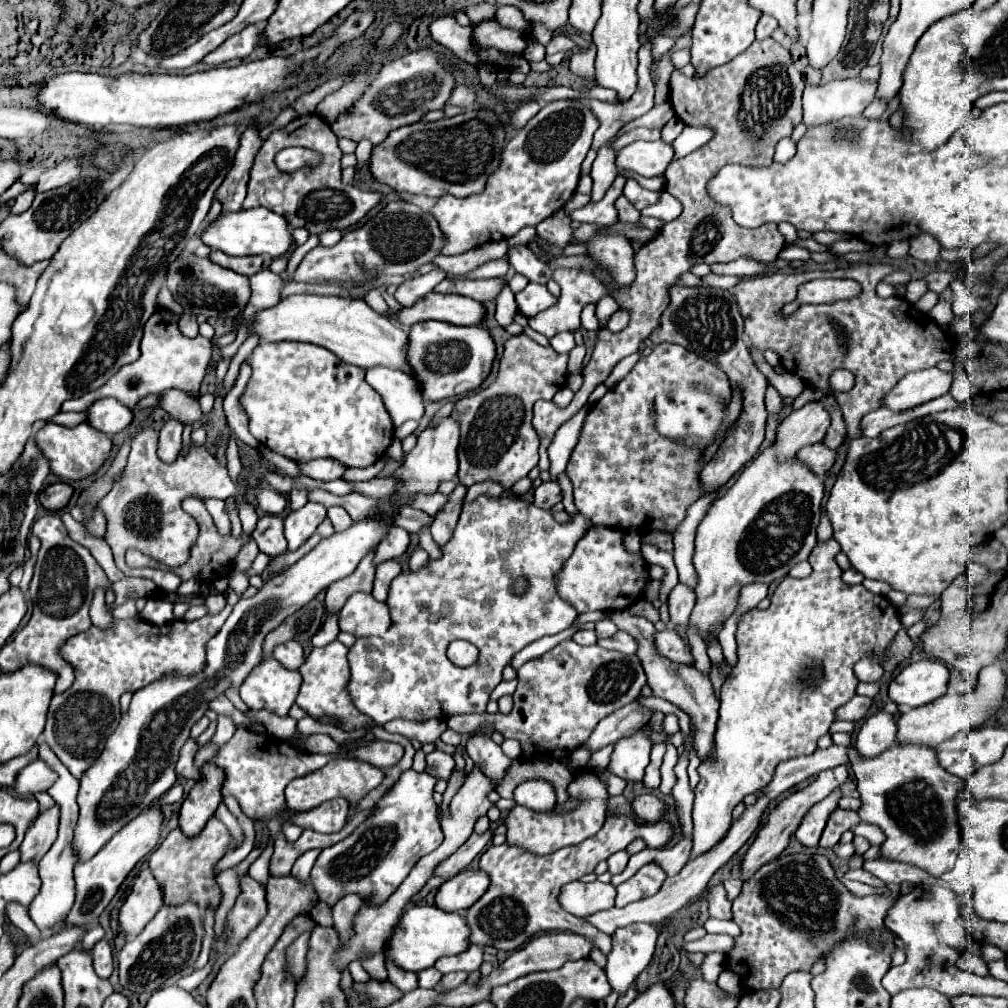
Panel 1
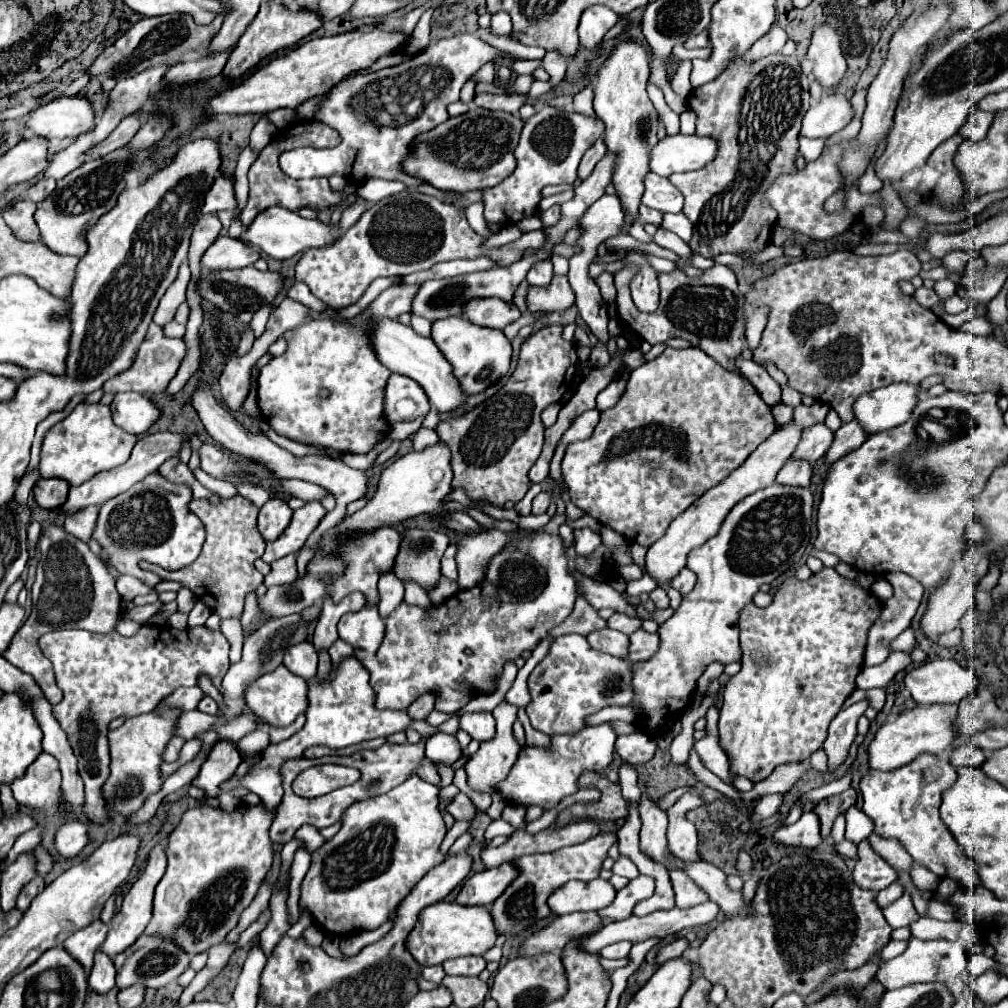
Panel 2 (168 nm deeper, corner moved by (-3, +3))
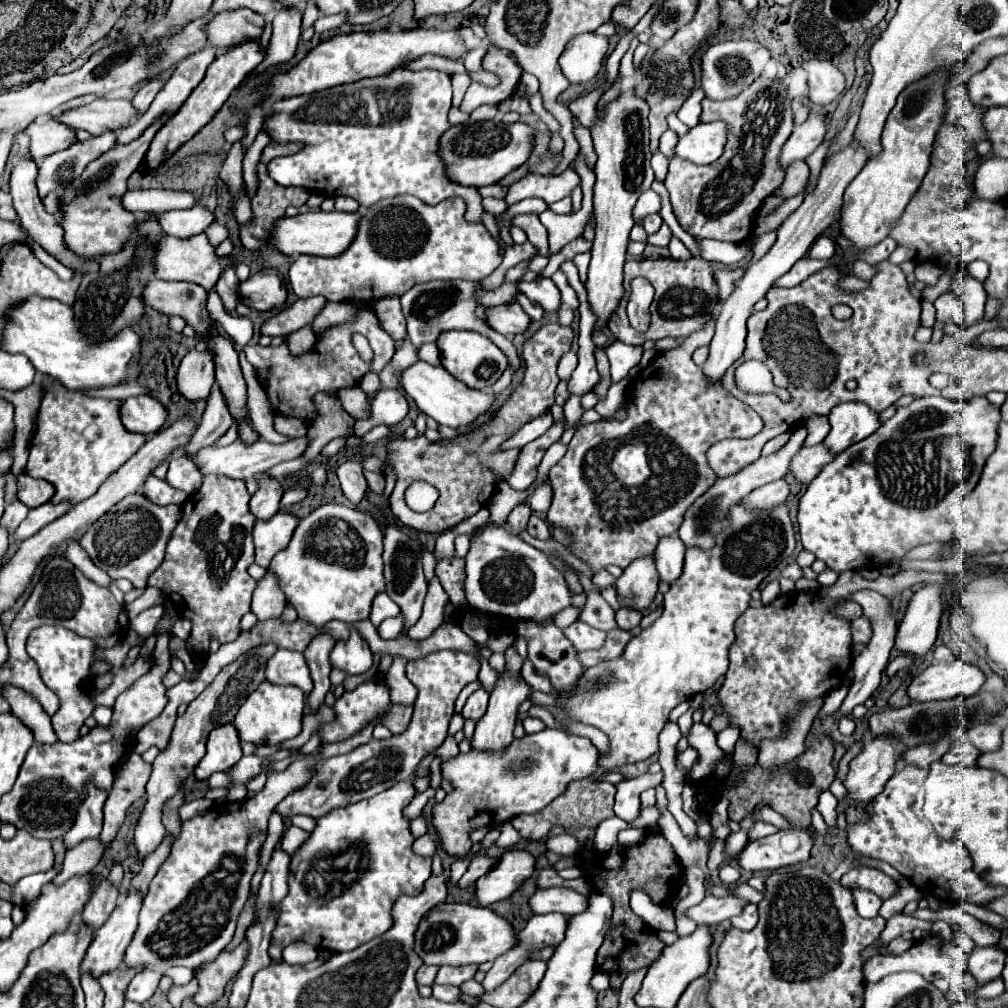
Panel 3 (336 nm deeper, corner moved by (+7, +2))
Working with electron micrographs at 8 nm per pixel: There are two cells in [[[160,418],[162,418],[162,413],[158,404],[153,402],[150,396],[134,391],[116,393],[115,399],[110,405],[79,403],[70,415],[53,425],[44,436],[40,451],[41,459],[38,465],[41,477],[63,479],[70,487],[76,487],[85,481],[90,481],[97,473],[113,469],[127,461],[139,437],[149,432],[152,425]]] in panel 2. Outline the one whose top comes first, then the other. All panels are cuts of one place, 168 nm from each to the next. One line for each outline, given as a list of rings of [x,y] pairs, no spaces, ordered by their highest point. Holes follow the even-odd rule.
[[[134,391],[116,393],[110,408],[114,423],[138,437],[149,432],[152,425],[162,418],[160,407],[150,396]]]
[[[82,402],[44,436],[38,469],[41,477],[63,479],[70,487],[76,487],[90,481],[97,473],[127,461],[138,439],[114,423],[110,405]]]

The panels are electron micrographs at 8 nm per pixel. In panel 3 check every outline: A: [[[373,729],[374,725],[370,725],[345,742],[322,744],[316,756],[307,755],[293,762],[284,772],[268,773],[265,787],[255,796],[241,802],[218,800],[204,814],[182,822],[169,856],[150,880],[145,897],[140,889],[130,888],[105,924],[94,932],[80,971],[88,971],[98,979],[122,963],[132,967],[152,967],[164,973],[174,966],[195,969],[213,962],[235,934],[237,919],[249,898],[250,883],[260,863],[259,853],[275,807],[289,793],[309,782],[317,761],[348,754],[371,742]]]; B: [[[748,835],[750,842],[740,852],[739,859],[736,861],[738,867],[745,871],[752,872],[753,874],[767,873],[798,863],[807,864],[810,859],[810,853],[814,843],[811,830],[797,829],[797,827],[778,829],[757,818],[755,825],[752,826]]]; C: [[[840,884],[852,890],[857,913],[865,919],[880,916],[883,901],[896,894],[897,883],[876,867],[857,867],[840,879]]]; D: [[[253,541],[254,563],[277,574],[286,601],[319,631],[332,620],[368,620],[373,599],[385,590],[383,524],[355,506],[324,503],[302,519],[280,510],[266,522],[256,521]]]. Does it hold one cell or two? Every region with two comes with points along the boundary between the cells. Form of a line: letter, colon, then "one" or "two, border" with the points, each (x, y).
A: two, border (144, 897), (138, 914), (137, 927), (124, 951), (124, 962)
B: two, border (778, 830), (772, 834), (750, 841)
C: two, border (852, 890), (855, 888), (868, 889), (884, 900)
D: two, border (300, 519), (288, 543), (270, 560), (267, 569)

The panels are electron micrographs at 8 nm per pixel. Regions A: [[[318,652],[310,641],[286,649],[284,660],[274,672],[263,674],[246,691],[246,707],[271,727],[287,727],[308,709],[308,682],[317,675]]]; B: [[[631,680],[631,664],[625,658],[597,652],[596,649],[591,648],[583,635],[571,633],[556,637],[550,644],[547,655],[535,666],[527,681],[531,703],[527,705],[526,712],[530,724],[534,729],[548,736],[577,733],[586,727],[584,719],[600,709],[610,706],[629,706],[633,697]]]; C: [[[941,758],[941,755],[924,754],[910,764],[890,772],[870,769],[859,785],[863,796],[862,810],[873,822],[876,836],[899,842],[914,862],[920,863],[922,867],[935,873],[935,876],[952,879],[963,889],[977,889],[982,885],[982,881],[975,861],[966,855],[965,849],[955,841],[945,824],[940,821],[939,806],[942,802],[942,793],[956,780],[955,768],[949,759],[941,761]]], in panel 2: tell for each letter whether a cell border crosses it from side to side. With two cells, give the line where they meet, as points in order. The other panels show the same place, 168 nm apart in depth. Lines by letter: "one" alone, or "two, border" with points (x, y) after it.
A: two, border (281, 664), (294, 674), (308, 681)
B: one
C: one

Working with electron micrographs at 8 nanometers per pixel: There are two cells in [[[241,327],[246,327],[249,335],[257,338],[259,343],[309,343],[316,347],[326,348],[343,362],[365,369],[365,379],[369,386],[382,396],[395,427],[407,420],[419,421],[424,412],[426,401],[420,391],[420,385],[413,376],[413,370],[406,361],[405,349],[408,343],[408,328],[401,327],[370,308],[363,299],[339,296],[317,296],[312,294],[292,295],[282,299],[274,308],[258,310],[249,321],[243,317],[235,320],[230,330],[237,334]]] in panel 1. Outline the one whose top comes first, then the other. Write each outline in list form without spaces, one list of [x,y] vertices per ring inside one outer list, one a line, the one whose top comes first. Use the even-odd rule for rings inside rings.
[[[312,294],[292,295],[282,299],[274,308],[258,310],[249,321],[243,317],[235,320],[235,324],[230,326],[230,330],[237,334],[241,327],[246,327],[249,335],[257,338],[259,343],[309,343],[316,347],[326,348],[333,352],[335,357],[343,362],[353,364],[362,369],[372,368],[373,366],[388,366],[407,372],[413,375],[413,370],[406,361],[405,349],[408,343],[408,328],[401,327],[378,312],[370,308],[363,299],[339,296],[317,296]]]
[[[379,365],[365,369],[365,379],[382,396],[395,427],[407,420],[419,421],[422,418],[426,401],[413,375]]]

